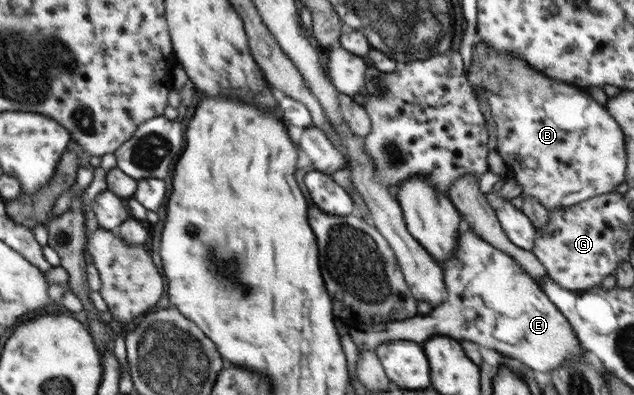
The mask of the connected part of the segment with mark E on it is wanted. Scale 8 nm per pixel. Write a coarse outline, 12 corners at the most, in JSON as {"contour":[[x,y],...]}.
{"contour":[[461,220],[425,316],[349,330],[374,350],[442,334],[542,379],[583,347],[566,316]]}

